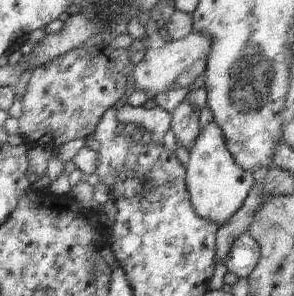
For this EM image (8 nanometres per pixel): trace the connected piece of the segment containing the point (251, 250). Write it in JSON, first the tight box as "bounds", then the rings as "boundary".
{"bounds":[224,233,259,277],"boundary":[[[242,233],[230,247],[230,252],[224,258],[224,265],[229,273],[240,277],[249,277],[257,267],[259,246],[248,233]]]}

